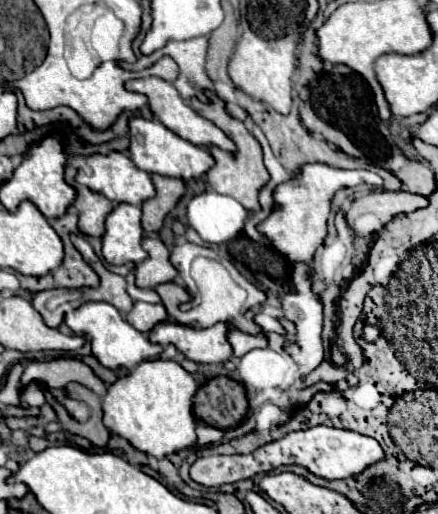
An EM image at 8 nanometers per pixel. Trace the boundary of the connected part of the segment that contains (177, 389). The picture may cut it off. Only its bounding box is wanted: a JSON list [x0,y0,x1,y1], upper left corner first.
[103,359,201,459]

